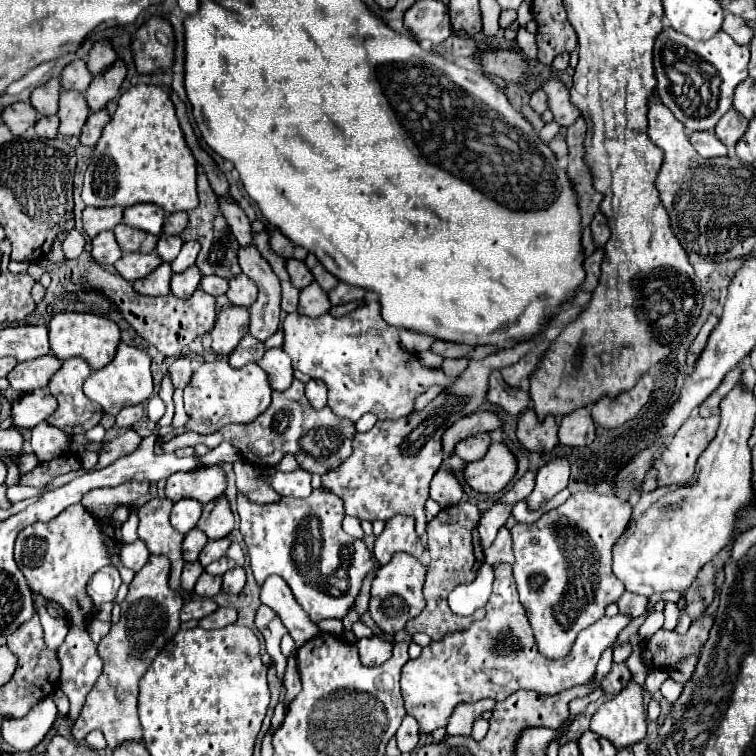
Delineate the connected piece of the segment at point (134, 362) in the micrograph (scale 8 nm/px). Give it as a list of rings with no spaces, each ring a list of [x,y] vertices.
[[[126,343],[118,345],[116,357],[112,363],[102,367],[100,371],[92,371],[90,377],[84,381],[84,395],[96,401],[106,413],[116,415],[120,409],[114,405],[138,405],[152,395],[152,375],[150,375],[150,357],[146,351],[138,347],[130,347]]]

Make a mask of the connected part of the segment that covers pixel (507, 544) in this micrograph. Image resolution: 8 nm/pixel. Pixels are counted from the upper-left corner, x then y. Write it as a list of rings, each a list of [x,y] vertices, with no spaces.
[[[506,527],[500,529],[496,541],[490,545],[490,549],[484,551],[486,563],[488,565],[500,565],[500,563],[514,563],[514,553],[512,553],[512,537]]]

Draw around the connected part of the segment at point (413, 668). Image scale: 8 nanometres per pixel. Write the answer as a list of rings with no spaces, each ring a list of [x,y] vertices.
[[[494,569],[494,573],[496,581],[486,605],[486,617],[474,621],[466,631],[446,633],[442,641],[424,647],[422,655],[410,659],[402,669],[402,697],[406,711],[418,721],[420,731],[424,733],[444,727],[458,703],[474,703],[486,697],[502,701],[518,689],[556,695],[574,685],[586,683],[594,675],[602,651],[614,645],[622,629],[632,621],[632,617],[620,613],[614,617],[602,617],[578,635],[566,659],[550,661],[536,649],[532,627],[518,601],[512,569]]]

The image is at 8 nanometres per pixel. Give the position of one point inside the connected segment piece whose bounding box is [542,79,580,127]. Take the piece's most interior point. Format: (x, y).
(565, 113)

